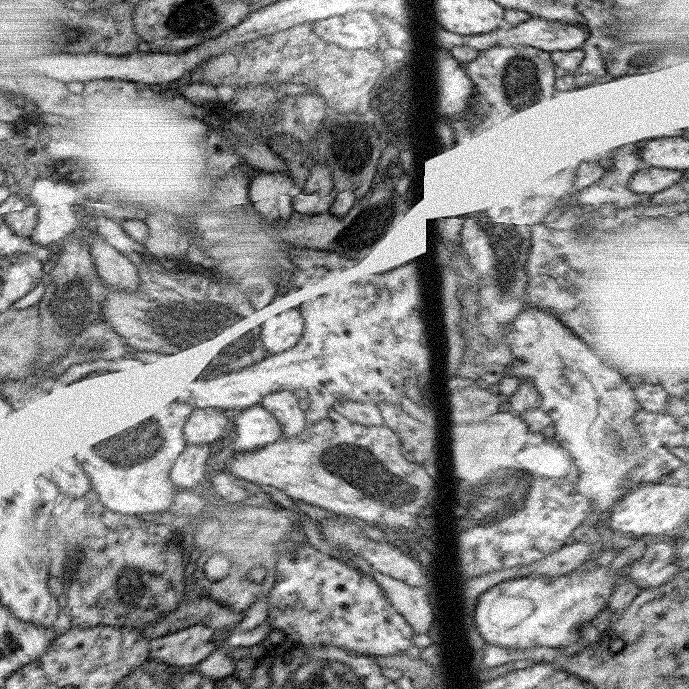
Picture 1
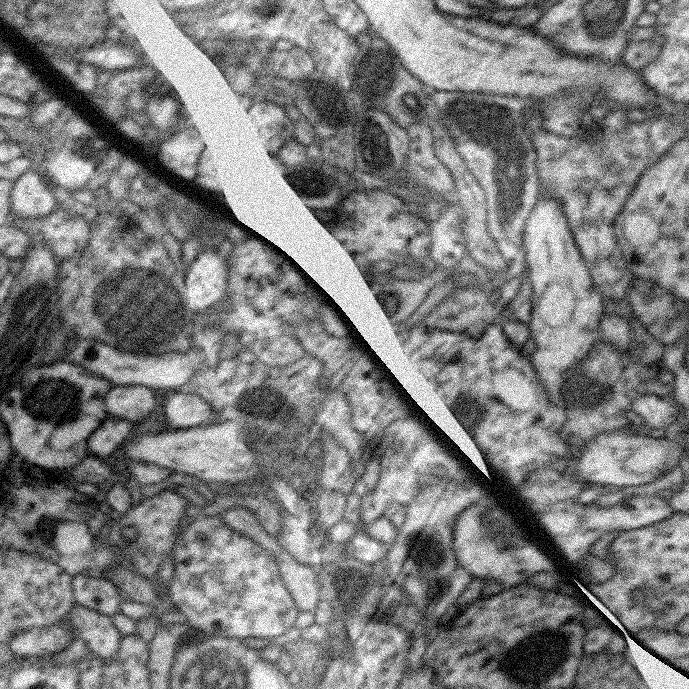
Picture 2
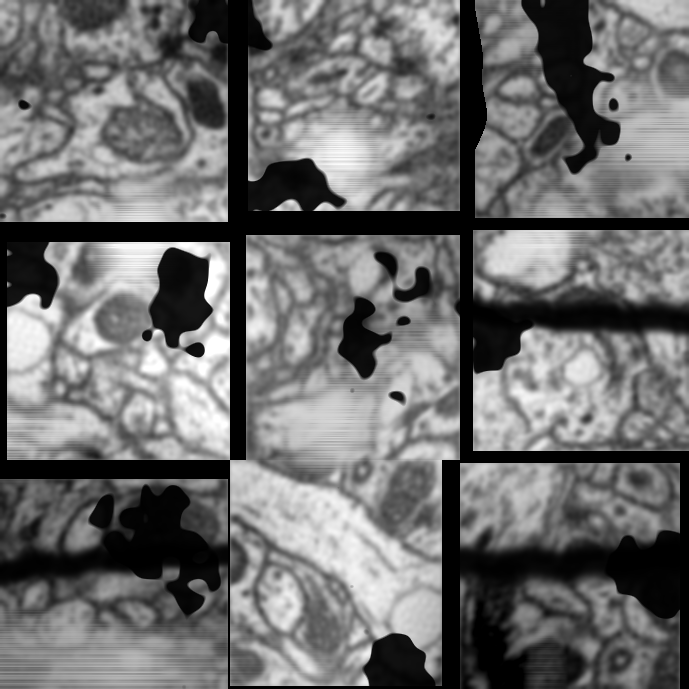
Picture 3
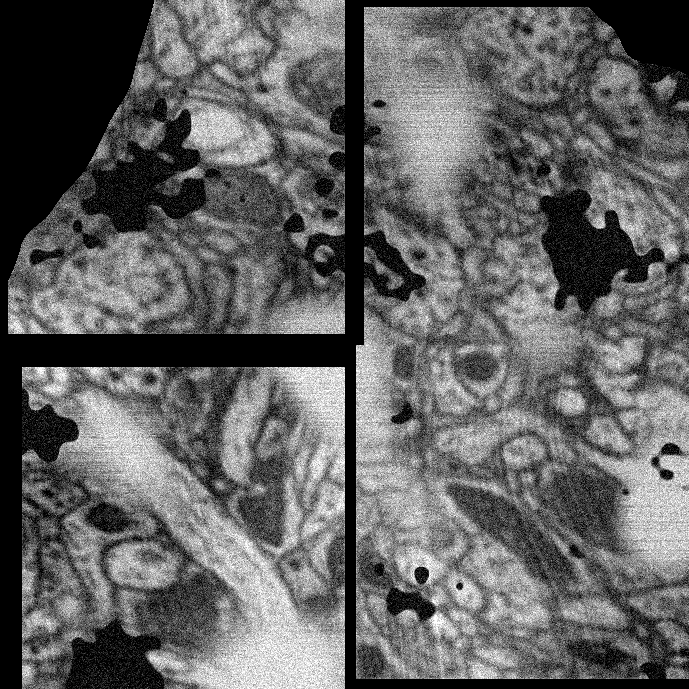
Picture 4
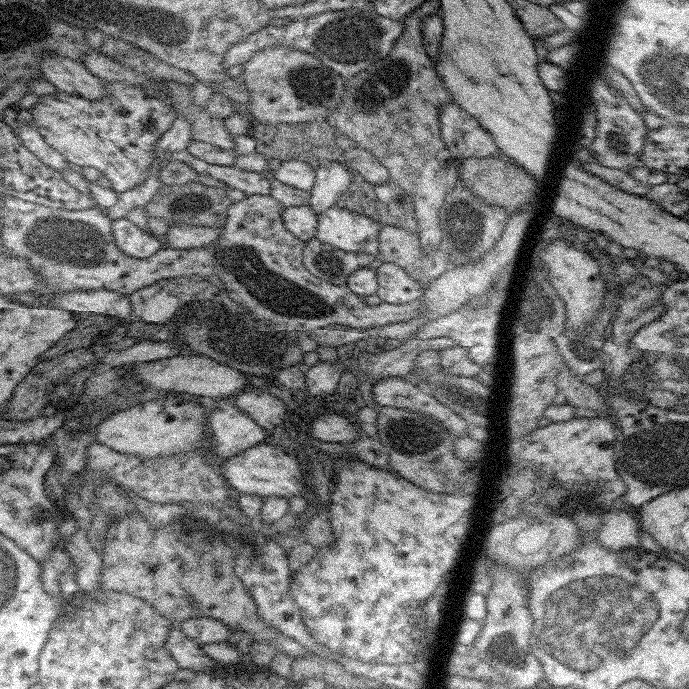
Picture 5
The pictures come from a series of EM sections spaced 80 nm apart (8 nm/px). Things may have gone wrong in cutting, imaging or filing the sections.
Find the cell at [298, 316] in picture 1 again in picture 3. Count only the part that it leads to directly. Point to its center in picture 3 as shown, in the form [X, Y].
[84, 535]

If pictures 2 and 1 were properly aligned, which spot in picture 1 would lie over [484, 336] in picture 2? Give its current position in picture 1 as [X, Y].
[494, 425]

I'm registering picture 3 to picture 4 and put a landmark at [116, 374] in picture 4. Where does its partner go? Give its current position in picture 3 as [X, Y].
[608, 419]

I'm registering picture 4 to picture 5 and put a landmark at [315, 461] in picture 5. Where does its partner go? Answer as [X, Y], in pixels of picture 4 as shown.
[588, 381]

